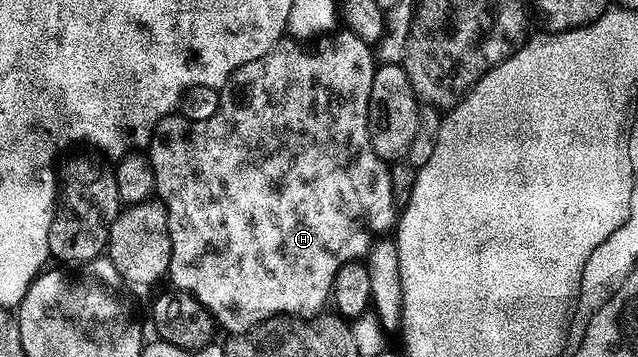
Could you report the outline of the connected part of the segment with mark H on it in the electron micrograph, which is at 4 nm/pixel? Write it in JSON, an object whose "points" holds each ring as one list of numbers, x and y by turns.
{"points":[[333,31,308,43,296,38,279,40,269,52,262,54,262,58,242,66,232,75,230,87,214,118,187,120,185,116,173,114,162,118,152,132,146,155,154,170,156,196,168,211,170,226,172,253,167,279,172,280,171,287,175,291,194,297,205,313,225,328,225,333,249,332,254,326,276,316,315,318,321,315,329,303,338,270,347,264,363,261,374,247,372,236,379,232,391,233,397,227,398,205,391,186,391,167,374,150,370,134,370,86,374,86,378,60,373,45,366,43,357,33,340,31]]}

